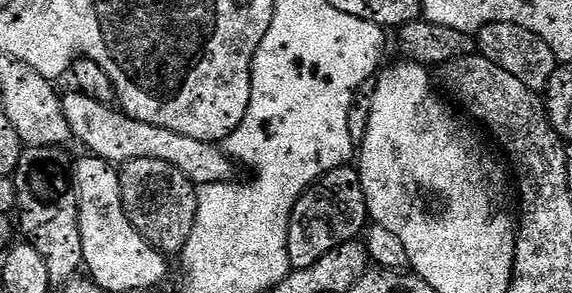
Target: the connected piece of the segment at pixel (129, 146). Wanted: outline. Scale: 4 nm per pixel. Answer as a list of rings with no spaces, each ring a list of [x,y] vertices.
[[[72,90],[61,98],[63,115],[69,125],[70,134],[87,145],[95,158],[113,165],[123,165],[131,160],[158,160],[174,165],[193,184],[215,183],[223,178],[221,167],[216,164],[216,150],[213,144],[206,144],[196,138],[174,133],[172,130],[138,122],[135,117],[111,106],[100,103],[79,90]]]

